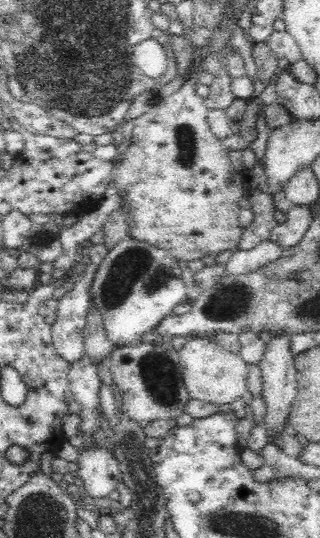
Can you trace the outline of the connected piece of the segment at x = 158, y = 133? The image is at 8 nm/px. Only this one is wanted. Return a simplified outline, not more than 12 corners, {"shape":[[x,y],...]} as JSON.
{"shape":[[189,81],[133,120],[131,238],[239,251],[246,176]]}

